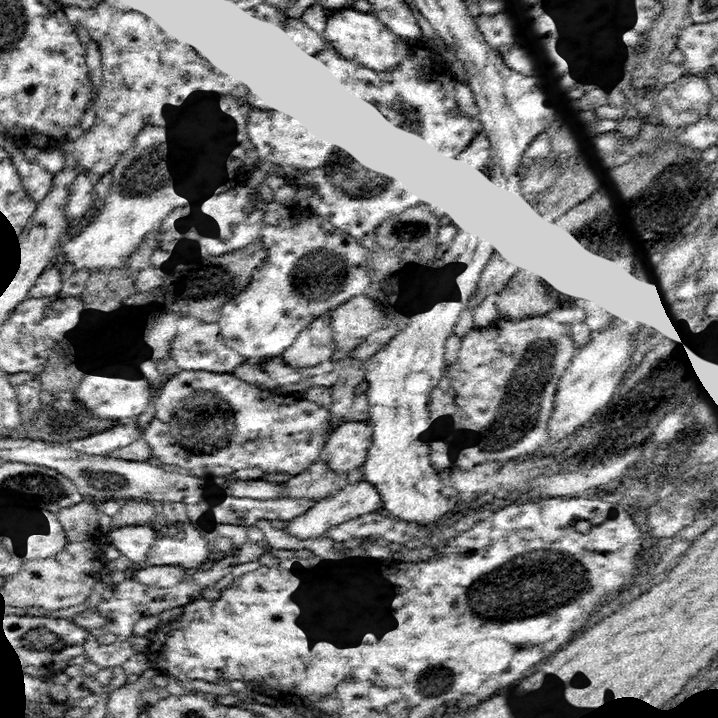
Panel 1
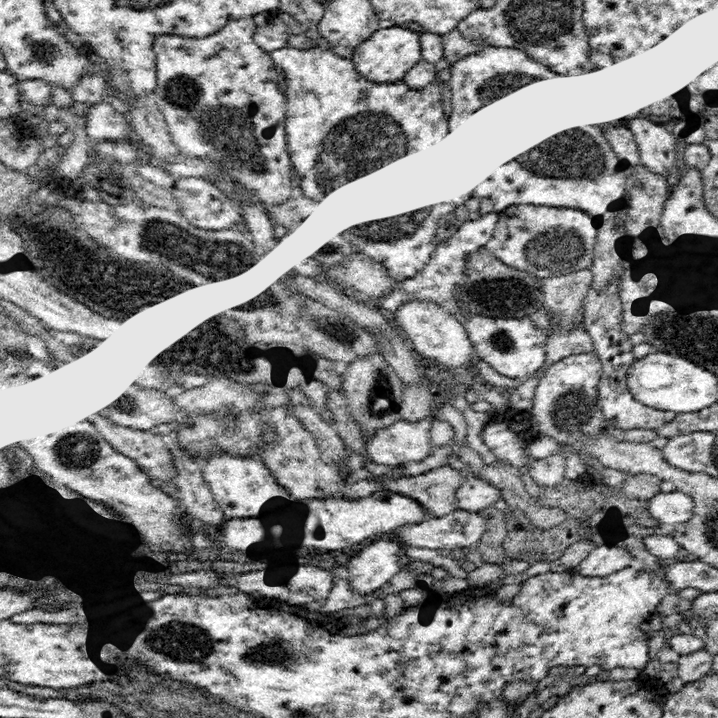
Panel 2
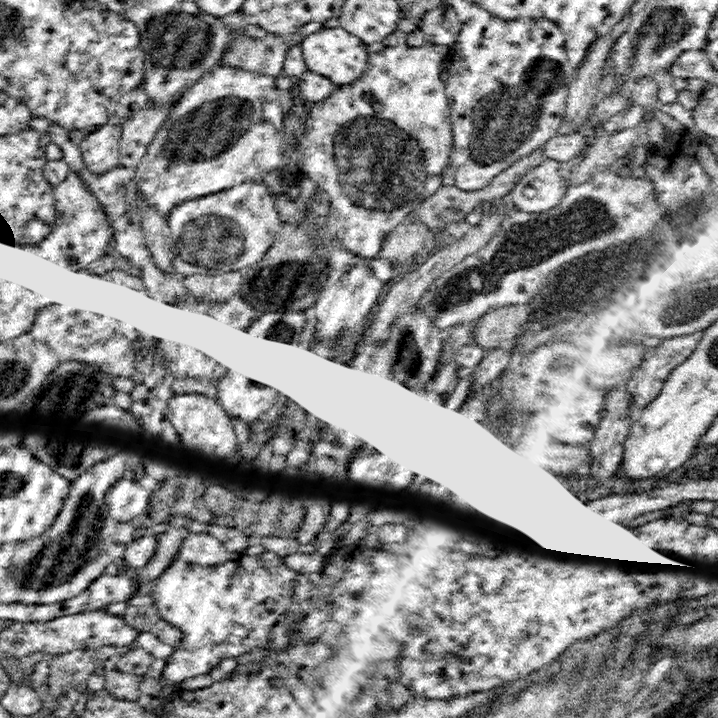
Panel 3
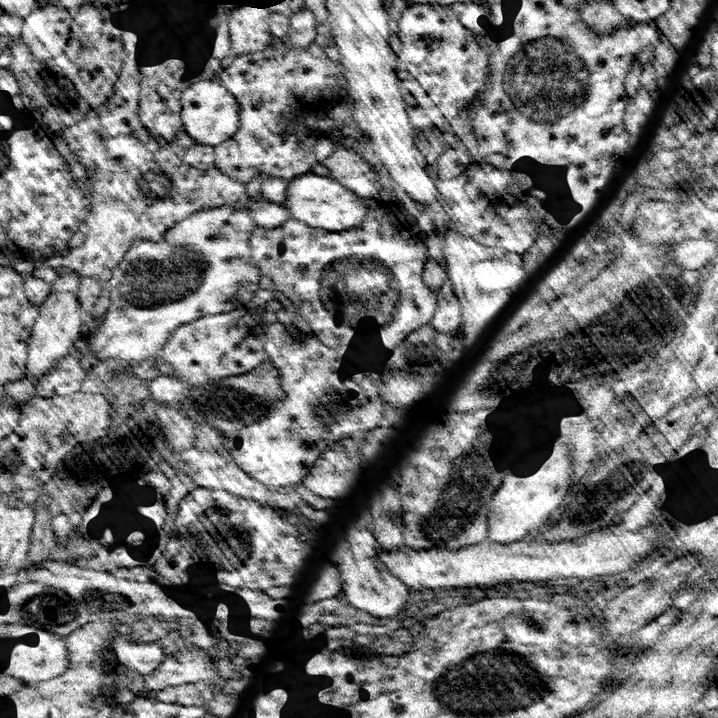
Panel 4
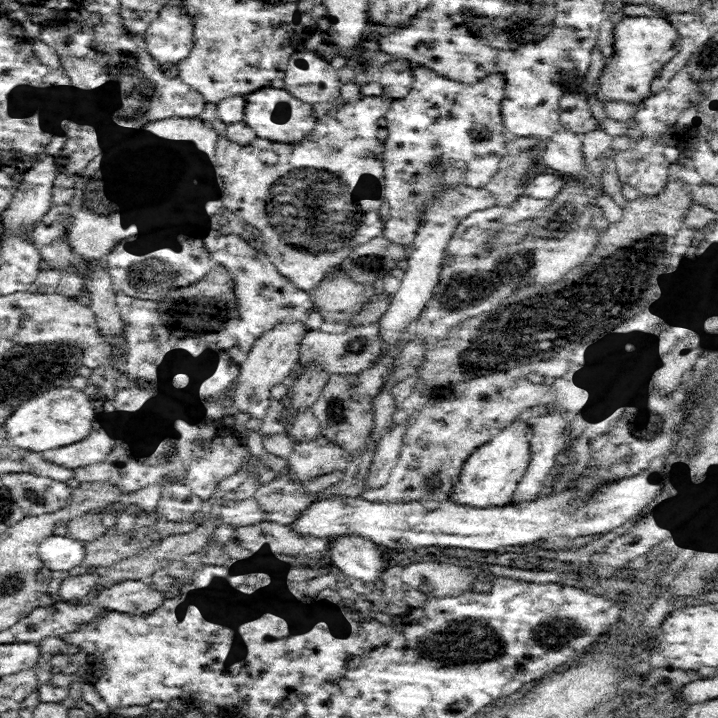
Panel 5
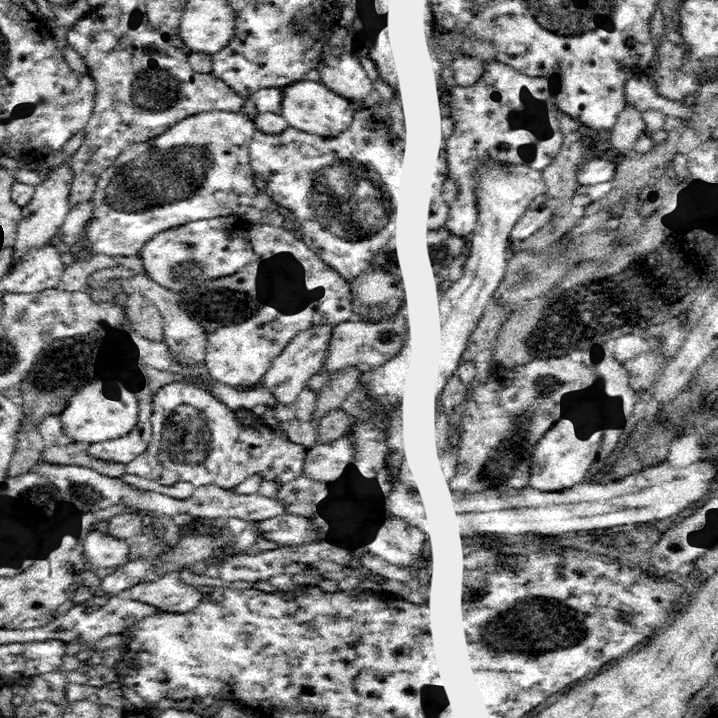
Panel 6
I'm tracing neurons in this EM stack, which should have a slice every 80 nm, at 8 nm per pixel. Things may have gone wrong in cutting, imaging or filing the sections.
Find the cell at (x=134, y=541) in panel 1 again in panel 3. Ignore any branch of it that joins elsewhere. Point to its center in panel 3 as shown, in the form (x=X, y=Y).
(x=124, y=500)

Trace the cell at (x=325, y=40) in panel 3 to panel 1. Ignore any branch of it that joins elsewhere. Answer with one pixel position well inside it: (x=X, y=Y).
(x=360, y=37)

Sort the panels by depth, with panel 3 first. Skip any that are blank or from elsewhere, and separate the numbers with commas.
3, 2, 5, 6, 4, 1

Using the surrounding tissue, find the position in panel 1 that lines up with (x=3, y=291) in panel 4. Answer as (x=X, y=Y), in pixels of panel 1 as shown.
(x=0, y=185)

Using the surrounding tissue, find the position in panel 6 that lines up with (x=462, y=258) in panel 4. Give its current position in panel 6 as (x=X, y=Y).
(x=482, y=171)

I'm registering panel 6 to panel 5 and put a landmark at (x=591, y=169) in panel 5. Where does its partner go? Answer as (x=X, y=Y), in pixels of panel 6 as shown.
(x=649, y=152)

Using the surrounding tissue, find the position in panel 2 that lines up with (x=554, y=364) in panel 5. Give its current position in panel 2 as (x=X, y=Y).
(x=159, y=378)

